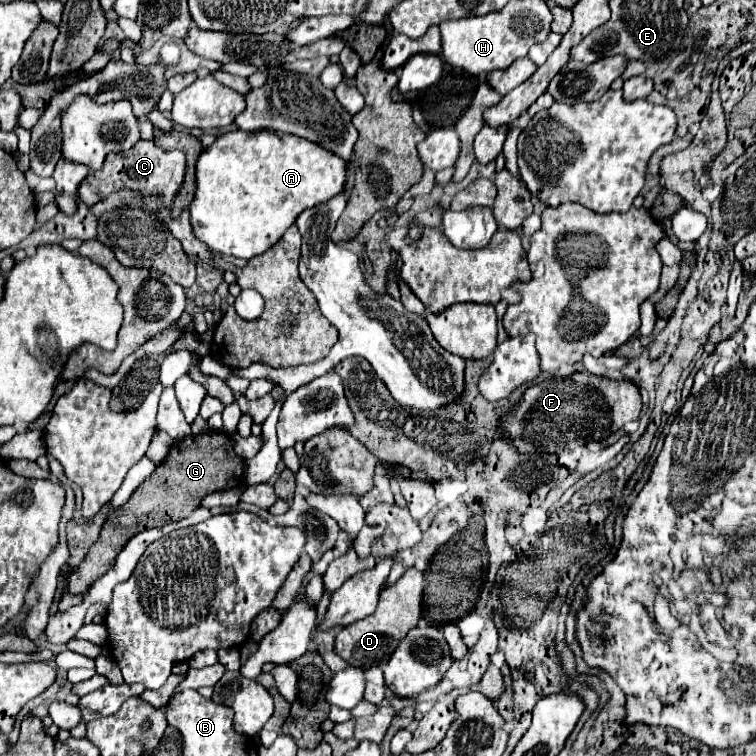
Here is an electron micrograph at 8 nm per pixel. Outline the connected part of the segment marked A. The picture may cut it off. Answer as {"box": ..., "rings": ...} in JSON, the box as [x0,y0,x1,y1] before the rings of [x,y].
{"box":[189,130,345,260],"rings":[[[233,130],[199,154],[195,176],[197,188],[189,206],[195,238],[215,254],[249,260],[271,248],[303,210],[343,190],[345,162],[291,134]]]}

